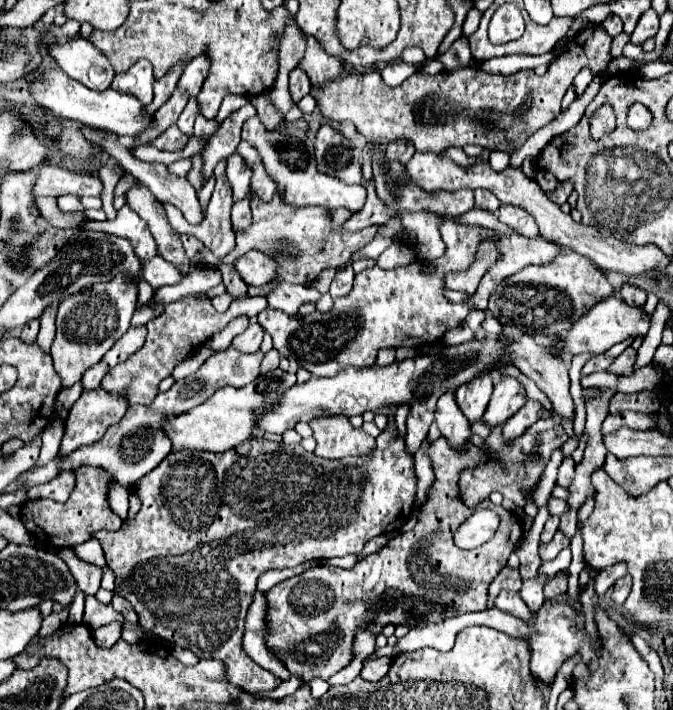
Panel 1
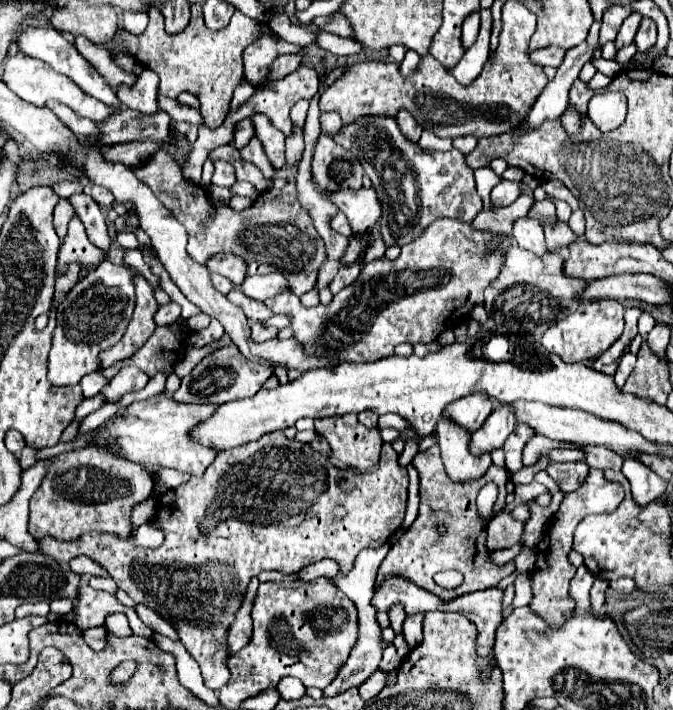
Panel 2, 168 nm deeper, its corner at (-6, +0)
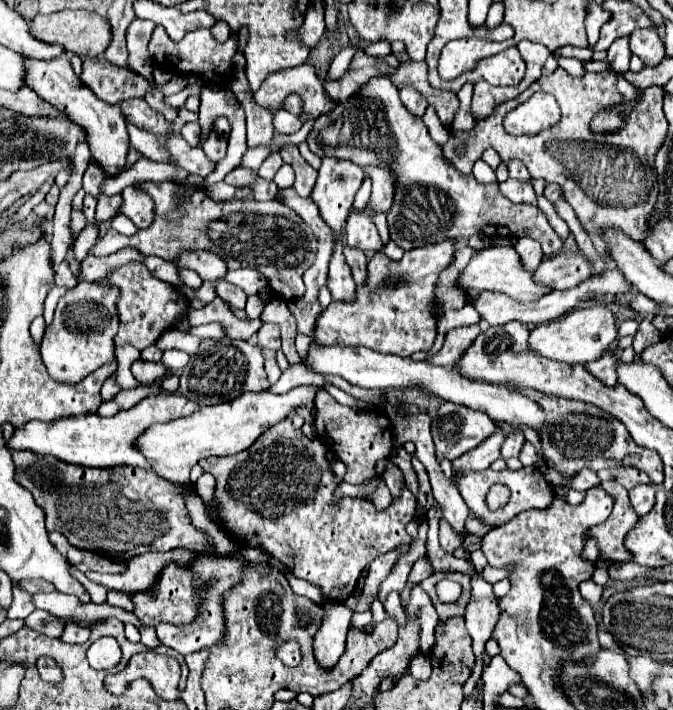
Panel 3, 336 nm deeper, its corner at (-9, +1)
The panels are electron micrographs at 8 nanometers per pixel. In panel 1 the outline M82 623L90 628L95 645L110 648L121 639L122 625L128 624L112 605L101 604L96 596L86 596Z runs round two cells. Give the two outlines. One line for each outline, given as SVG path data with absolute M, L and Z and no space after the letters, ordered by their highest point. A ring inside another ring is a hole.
M86 596L85 607L82 623L90 628L90 631L100 628L100 626L107 625L111 622L119 622L121 625L128 624L127 620L123 618L120 612L113 609L112 605L101 604L96 596Z
M111 622L91 631L95 645L101 648L110 648L121 639L122 625L119 622Z

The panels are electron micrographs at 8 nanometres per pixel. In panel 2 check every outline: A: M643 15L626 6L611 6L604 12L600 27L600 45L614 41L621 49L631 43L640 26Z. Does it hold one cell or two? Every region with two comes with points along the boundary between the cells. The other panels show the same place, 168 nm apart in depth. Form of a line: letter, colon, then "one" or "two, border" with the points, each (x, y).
A: two, border (631, 10), (622, 21), (614, 41)

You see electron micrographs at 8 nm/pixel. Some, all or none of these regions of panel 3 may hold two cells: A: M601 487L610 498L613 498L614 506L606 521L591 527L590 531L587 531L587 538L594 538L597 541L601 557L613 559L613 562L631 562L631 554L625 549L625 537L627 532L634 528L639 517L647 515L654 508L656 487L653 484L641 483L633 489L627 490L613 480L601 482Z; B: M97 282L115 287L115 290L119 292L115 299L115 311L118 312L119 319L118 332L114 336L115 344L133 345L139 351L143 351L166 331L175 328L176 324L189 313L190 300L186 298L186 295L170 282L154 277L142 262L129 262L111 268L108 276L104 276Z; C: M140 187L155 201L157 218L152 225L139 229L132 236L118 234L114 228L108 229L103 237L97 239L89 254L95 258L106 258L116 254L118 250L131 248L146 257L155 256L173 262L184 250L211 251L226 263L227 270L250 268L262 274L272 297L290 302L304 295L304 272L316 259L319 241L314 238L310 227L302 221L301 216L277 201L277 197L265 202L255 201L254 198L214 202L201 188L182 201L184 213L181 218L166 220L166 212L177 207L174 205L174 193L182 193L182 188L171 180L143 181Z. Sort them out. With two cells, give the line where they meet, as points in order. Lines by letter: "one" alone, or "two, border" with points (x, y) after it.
A: two, border (628, 490), (627, 497), (629, 503), (638, 518)
B: one
C: one

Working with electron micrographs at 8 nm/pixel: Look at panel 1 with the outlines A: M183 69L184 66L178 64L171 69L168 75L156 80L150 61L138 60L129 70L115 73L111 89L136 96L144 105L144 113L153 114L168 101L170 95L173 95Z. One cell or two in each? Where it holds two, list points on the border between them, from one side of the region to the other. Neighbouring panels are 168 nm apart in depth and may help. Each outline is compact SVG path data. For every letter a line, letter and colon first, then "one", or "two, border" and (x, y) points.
A: two, border (157, 80), (154, 83), (152, 100), (144, 106)

